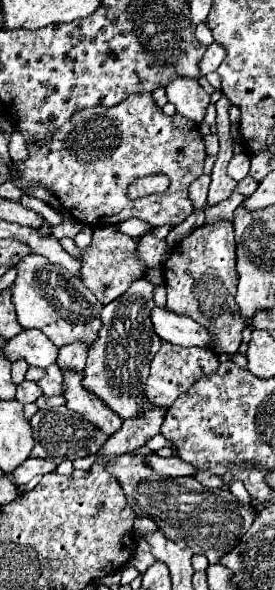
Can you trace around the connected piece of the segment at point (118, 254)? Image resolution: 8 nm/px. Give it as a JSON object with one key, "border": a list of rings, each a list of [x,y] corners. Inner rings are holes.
{"border":[[[117,226],[95,228],[93,240],[91,240],[91,244],[87,248],[77,248],[73,238],[61,238],[59,242],[65,248],[65,252],[69,252],[75,260],[81,262],[81,280],[83,280],[83,284],[103,304],[109,304],[115,298],[119,298],[131,286],[131,282],[139,280],[147,272],[147,266],[137,256],[137,242],[139,240],[119,232]]]}

